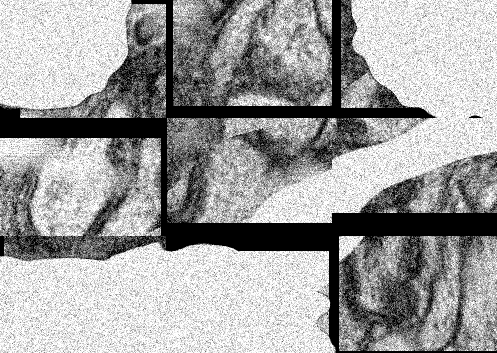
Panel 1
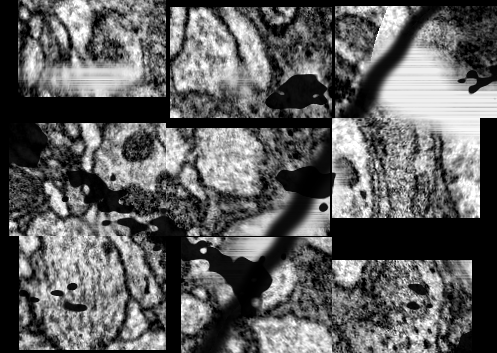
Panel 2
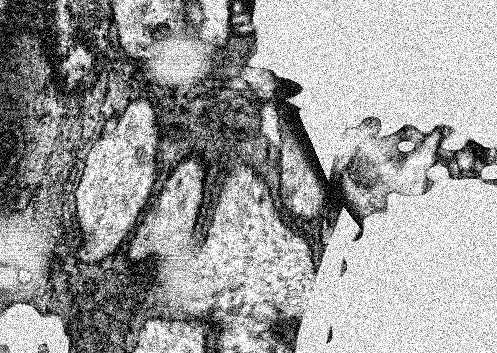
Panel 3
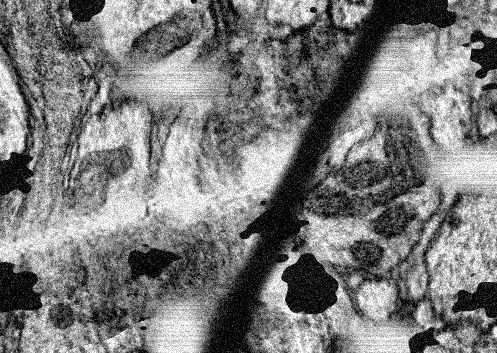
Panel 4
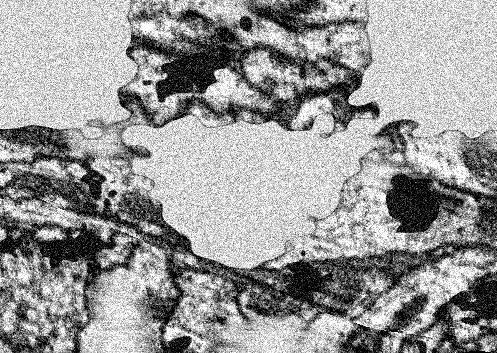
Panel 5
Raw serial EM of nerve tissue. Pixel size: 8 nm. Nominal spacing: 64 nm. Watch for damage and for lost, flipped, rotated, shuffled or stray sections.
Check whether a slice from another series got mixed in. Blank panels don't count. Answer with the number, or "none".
5

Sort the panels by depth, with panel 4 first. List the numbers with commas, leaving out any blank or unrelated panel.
4, 2, 1, 3

